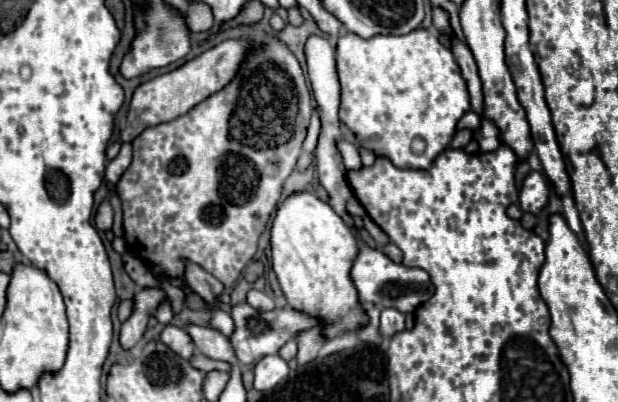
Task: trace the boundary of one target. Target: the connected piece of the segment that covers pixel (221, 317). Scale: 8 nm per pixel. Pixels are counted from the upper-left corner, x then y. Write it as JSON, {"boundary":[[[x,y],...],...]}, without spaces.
{"boundary":[[[214,311],[208,325],[210,325],[212,329],[220,331],[220,333],[226,335],[226,337],[230,337],[232,331],[234,331],[234,321],[230,319],[230,315],[228,315],[226,311]]]}

